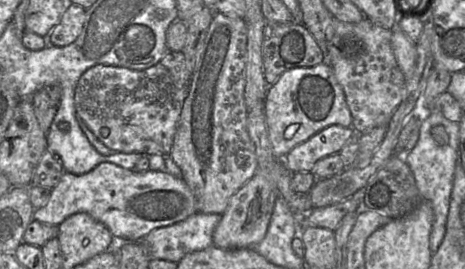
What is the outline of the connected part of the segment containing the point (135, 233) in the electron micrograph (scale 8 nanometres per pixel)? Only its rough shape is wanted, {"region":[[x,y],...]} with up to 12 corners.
{"region":[[106,162],[65,171],[33,218],[81,212],[117,241],[197,213],[183,178]]}

